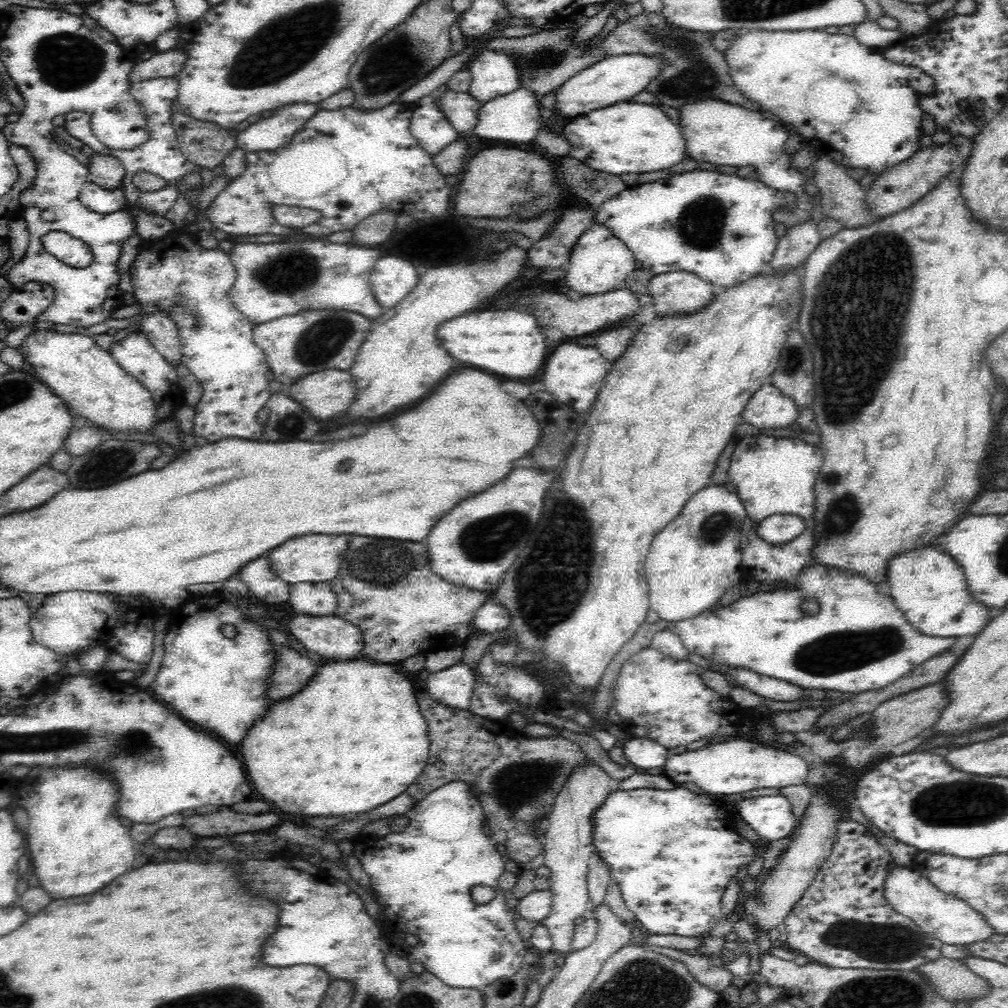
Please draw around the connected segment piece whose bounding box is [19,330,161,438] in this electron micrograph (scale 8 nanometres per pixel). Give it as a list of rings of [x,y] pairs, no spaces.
[[[35,330],[19,348],[21,354],[28,361],[34,374],[52,390],[61,400],[64,400],[78,416],[84,416],[94,422],[97,428],[103,428],[108,438],[119,432],[148,432],[159,421],[156,419],[156,403],[153,396],[130,374],[126,373],[110,353],[98,347],[93,338],[82,334],[60,334],[54,330]]]

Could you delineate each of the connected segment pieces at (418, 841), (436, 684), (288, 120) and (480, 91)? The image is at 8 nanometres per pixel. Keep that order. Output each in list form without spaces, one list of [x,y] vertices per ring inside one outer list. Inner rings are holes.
[[[454,780],[417,801],[415,808],[405,815],[410,824],[398,836],[392,832],[384,838],[370,837],[370,846],[366,848],[364,844],[368,842],[363,834],[352,841],[356,846],[354,856],[370,876],[370,890],[376,892],[376,902],[382,908],[378,918],[382,936],[386,938],[385,942],[400,948],[389,948],[389,952],[414,964],[420,962],[426,971],[452,988],[482,989],[504,976],[514,976],[524,959],[518,952],[530,948],[514,927],[512,913],[506,909],[506,891],[498,884],[498,877],[505,872],[506,860],[498,853],[497,843],[485,829],[484,812],[477,796],[467,782]],[[476,884],[493,888],[496,898],[488,904],[476,904],[470,896],[470,890]],[[410,934],[420,938],[416,948],[408,948],[404,942]],[[494,954],[499,954],[499,959],[492,959]]]
[[[460,662],[430,673],[426,680],[428,694],[438,702],[458,710],[468,711],[476,675]]]
[[[316,104],[281,106],[276,109],[276,114],[251,124],[238,134],[236,144],[246,152],[270,151],[286,146],[319,109]]]
[[[489,50],[479,54],[475,60],[466,65],[465,72],[468,79],[465,88],[468,93],[483,104],[520,88],[520,75],[518,75],[518,67],[514,60],[514,57],[502,51]]]

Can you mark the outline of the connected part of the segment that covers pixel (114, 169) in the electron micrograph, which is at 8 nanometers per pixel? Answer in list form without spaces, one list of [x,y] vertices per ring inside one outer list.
[[[95,153],[89,158],[89,165],[86,166],[89,172],[88,181],[105,188],[106,190],[116,190],[121,188],[122,180],[125,176],[123,164],[113,156]]]

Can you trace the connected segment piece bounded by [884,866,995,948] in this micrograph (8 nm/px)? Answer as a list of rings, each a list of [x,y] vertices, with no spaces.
[[[897,866],[890,872],[884,880],[884,897],[896,912],[912,919],[922,932],[931,934],[943,944],[964,948],[989,940],[995,933],[982,913],[976,912],[966,901],[938,890],[926,877],[908,867]]]

